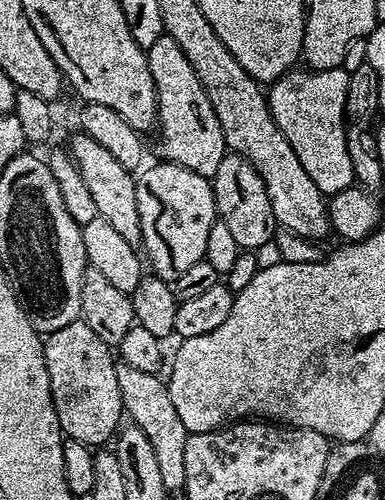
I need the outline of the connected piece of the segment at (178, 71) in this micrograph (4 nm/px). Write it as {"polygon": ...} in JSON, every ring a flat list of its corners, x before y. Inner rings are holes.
{"polygon":[[165,34,157,38,146,53,149,74,153,74,153,86,157,90,157,133,159,152,163,155,160,157,193,170,193,174,213,178,217,166,221,166,221,158,228,155,229,149,225,134,221,134,221,122,217,122,217,114,213,114,209,94,205,86,201,86,201,78,197,78,193,66,189,66,189,58,185,58,185,50,181,50,171,36]]}

